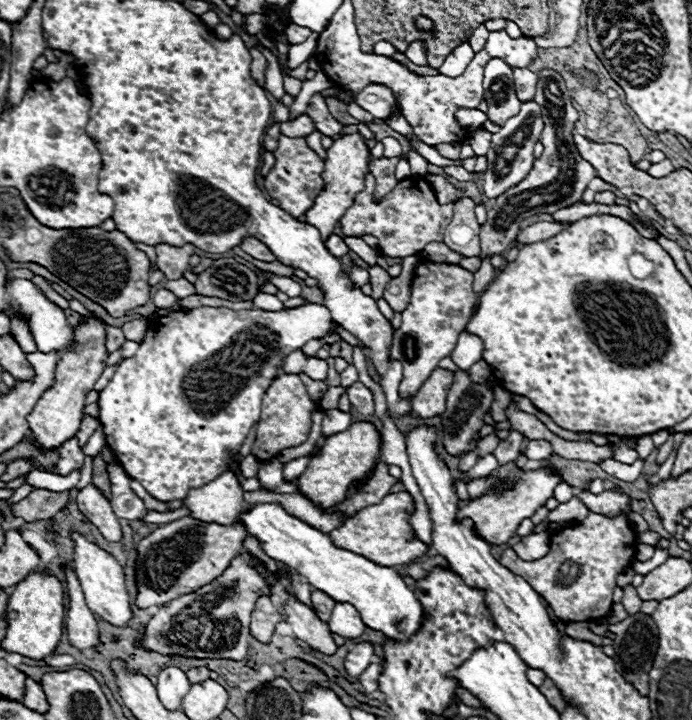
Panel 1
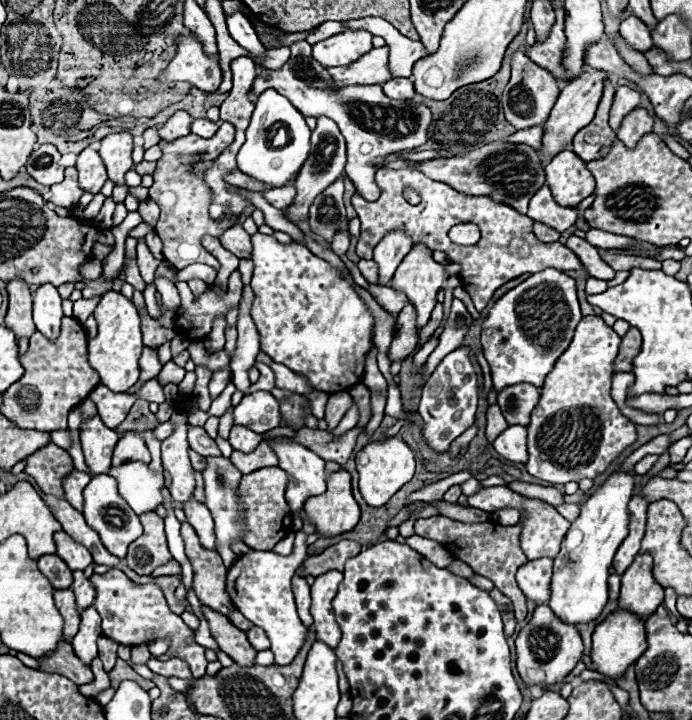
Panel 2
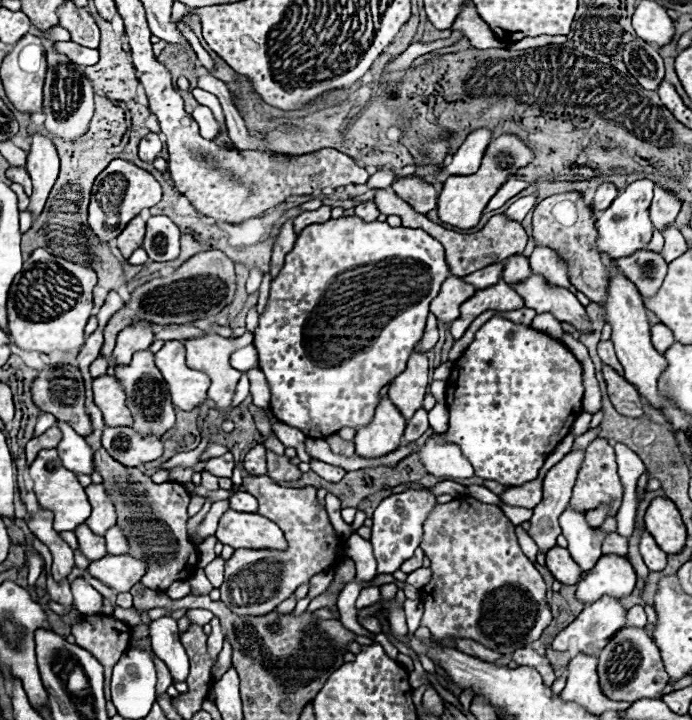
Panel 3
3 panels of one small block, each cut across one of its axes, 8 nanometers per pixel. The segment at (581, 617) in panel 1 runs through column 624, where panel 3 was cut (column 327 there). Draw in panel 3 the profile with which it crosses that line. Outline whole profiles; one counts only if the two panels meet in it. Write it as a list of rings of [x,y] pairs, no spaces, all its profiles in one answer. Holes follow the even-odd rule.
[[[250,474],[244,476],[242,486],[256,496],[260,516],[270,518],[282,528],[288,540],[288,550],[236,550],[226,562],[226,578],[220,586],[220,594],[222,602],[234,614],[268,614],[292,596],[300,584],[308,582],[314,574],[332,568],[336,556],[344,550],[344,542],[336,536],[328,514],[316,502],[316,488],[282,488],[268,476]]]

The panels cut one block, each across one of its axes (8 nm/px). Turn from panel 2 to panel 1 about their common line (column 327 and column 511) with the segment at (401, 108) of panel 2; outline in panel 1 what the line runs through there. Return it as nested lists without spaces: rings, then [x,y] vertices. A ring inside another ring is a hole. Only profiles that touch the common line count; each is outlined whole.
[[[492,58],[484,68],[484,98],[488,102],[488,118],[500,126],[520,110],[512,68],[500,58]]]

